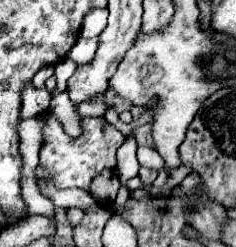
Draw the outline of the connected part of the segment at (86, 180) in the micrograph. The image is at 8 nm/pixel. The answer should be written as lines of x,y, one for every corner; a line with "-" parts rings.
48,114
44,126
44,148
40,150
40,164
54,172
52,184
56,184
58,188
78,186
88,190
96,174
100,174
104,168
116,168
116,150
124,140
124,134
120,134
112,124
104,122
104,118
82,118
82,136
68,138
62,132
60,122
52,114

